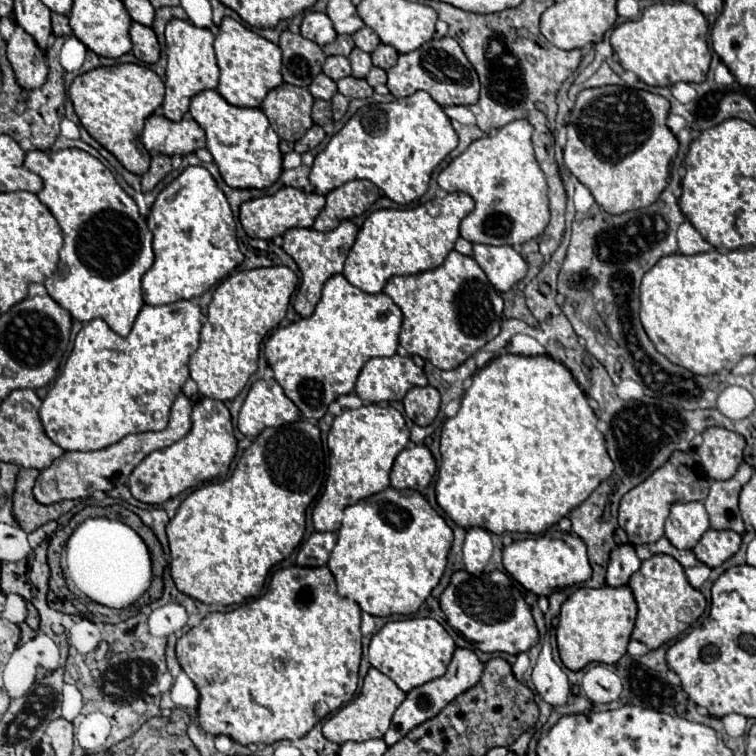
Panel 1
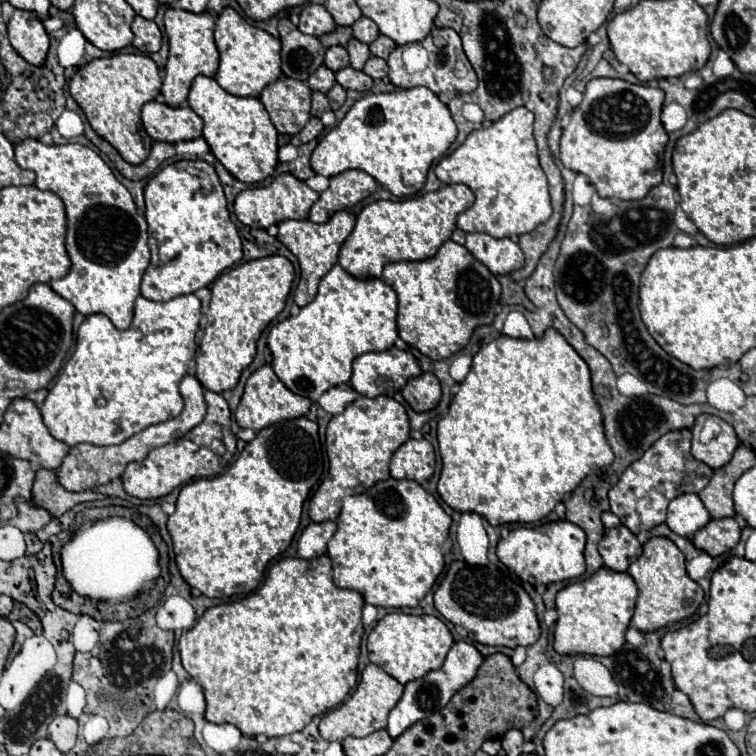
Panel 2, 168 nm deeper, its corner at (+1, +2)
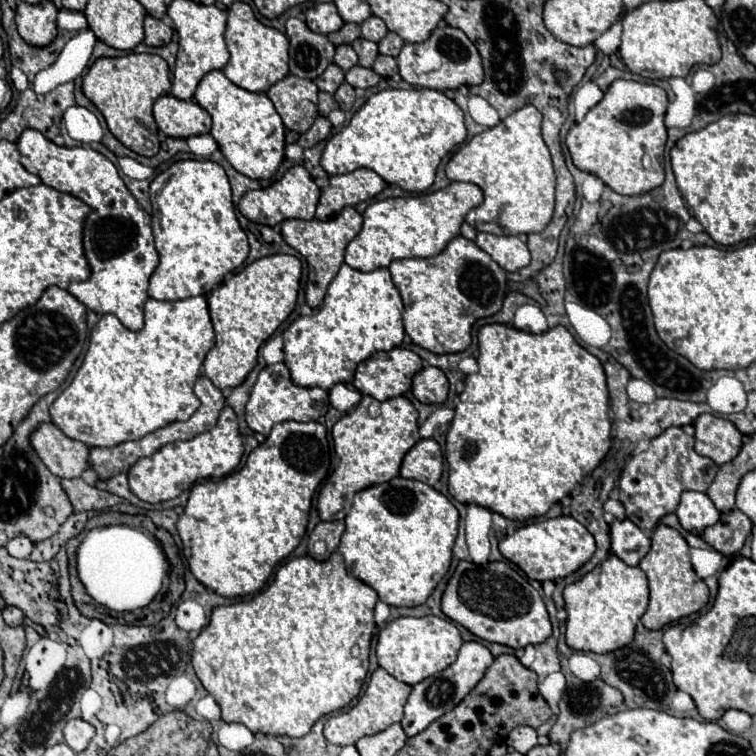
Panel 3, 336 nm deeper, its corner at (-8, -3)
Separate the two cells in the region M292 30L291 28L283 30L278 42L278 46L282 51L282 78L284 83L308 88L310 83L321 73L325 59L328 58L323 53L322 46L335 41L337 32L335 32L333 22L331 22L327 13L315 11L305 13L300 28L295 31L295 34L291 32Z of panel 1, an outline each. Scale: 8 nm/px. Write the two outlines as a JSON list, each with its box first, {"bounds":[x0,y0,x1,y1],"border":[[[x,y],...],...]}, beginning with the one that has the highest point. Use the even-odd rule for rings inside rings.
[{"bounds":[298,12,337,47],"border":[[[306,12],[298,31],[303,38],[313,40],[320,47],[330,44],[337,38],[333,22],[331,22],[327,13],[323,12]]]},{"bounds":[278,30,328,88],"border":[[[283,30],[278,42],[282,51],[282,78],[284,83],[308,88],[328,57],[316,42],[303,38],[299,31],[293,34],[292,30]]]}]

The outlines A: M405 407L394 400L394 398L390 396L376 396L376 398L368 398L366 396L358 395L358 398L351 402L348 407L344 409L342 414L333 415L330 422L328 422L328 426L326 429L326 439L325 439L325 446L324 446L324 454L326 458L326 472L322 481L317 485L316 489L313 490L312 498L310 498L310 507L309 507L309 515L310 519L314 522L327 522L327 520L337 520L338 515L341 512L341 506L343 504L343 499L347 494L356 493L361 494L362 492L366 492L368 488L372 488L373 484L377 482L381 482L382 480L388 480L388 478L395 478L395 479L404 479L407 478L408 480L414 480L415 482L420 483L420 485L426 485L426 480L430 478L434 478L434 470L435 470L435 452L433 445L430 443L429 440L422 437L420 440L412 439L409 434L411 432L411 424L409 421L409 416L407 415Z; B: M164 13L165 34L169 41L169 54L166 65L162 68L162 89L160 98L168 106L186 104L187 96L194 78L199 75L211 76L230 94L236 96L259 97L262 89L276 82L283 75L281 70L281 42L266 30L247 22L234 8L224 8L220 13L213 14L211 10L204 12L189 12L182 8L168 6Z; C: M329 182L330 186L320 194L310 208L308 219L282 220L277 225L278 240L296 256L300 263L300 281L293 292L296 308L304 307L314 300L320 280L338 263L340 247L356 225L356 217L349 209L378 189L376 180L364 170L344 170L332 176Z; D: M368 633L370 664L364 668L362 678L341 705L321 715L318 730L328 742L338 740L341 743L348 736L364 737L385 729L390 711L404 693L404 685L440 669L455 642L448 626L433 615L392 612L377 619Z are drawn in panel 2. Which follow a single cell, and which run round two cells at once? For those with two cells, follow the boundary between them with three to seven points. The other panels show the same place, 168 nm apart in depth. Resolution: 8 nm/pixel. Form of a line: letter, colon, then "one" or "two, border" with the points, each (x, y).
A: two, border (410, 438), (391, 456), (388, 467), (388, 473), (391, 476)
B: two, border (216, 14), (213, 38), (218, 53), (218, 66), (215, 74), (212, 76)
C: two, border (348, 210), (339, 209), (321, 223), (308, 219)
D: two, border (370, 663), (375, 663), (403, 685)

